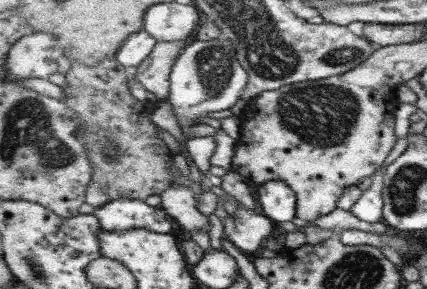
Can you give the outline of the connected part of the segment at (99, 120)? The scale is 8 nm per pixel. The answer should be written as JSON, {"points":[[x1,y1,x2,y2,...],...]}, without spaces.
{"points":[[104,58,95,66,82,63,80,60,71,62,71,68,67,71,65,79,66,87,63,87,65,96,61,99,79,119,81,128,77,135,85,141,89,160,92,162,95,175,91,185,87,189,86,203,97,207,105,206,108,202,117,199,148,199,150,195,161,196,173,185,175,175,171,172,173,165,168,143,162,139,160,127,152,123,149,115,156,109,154,102,139,101,130,93,128,79,130,71,116,58]]}

